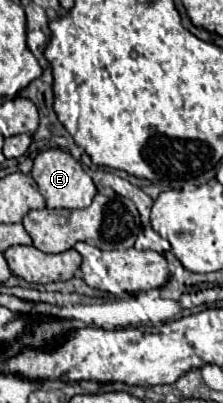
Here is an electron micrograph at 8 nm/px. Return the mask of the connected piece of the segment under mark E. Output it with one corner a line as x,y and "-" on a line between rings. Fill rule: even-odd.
43,149
33,161
31,177
35,179
49,209
83,209
91,205
91,199
97,195
97,187
93,179
83,171
81,163
61,149

